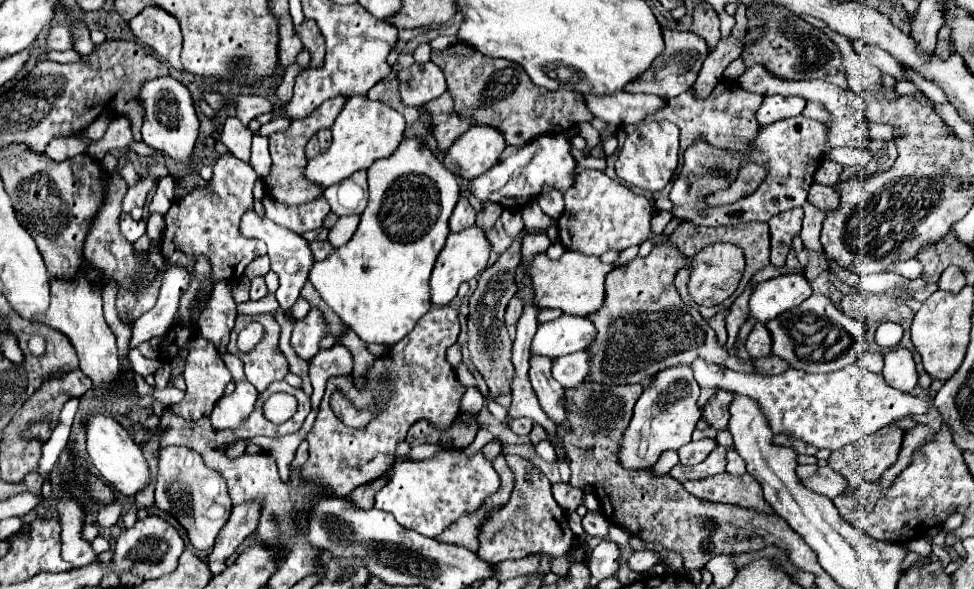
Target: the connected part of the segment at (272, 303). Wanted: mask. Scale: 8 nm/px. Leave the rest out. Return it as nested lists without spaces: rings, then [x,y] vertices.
[[[268,293],[265,297],[260,300],[252,301],[246,303],[237,304],[237,313],[244,315],[255,315],[262,313],[271,313],[279,307],[274,293]]]

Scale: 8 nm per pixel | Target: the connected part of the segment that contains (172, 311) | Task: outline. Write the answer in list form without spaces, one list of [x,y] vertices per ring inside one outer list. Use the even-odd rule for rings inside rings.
[[[169,266],[165,270],[155,306],[147,310],[141,318],[137,318],[133,324],[131,348],[135,348],[145,340],[151,340],[153,336],[163,336],[167,334],[169,328],[175,326],[179,300],[189,288],[189,284],[191,284],[191,274],[185,274],[183,266]]]

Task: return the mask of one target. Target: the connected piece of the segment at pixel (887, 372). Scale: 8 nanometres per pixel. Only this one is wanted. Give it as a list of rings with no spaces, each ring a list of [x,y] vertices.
[[[897,348],[885,354],[883,378],[887,380],[889,386],[901,392],[913,392],[917,388],[917,372],[911,352],[905,348]]]

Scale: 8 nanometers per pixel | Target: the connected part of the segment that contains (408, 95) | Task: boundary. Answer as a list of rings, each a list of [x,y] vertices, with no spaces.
[[[433,62],[413,64],[399,72],[401,100],[407,106],[421,106],[433,98],[439,98],[447,90],[445,74]]]

